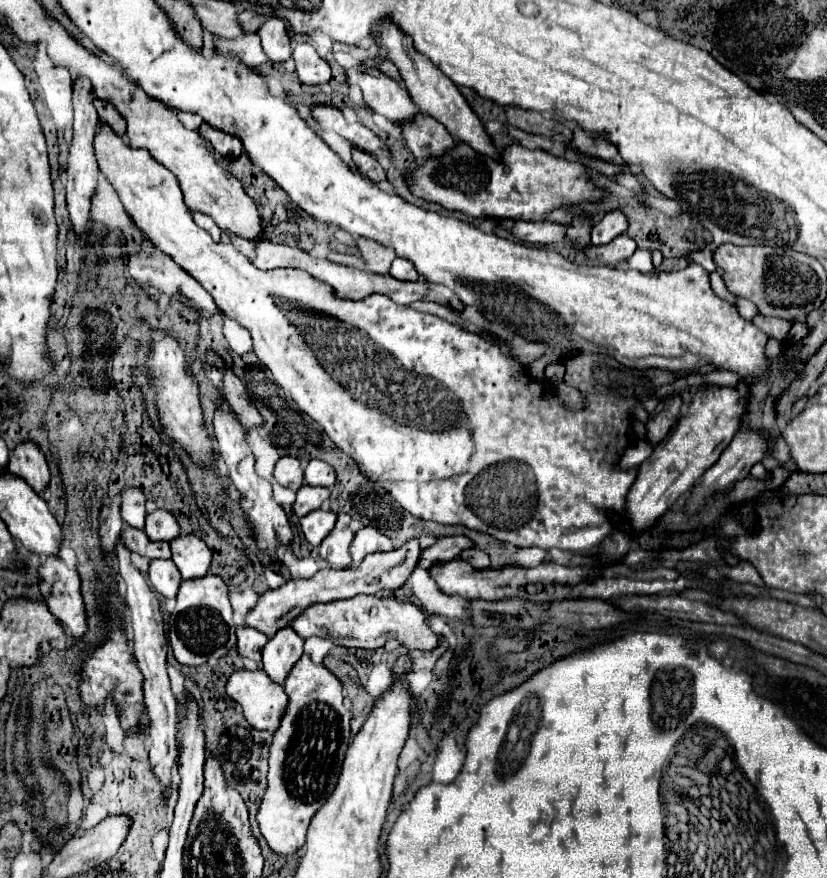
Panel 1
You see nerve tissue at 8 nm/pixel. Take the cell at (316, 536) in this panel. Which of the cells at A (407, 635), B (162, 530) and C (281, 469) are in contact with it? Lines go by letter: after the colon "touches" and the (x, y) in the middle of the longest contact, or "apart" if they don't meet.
A: apart
B: apart
C: apart

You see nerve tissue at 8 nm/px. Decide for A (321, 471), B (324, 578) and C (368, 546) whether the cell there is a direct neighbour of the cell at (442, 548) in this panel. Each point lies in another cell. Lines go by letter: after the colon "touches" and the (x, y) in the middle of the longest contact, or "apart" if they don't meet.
A: apart
B: touches (418, 558)
C: apart

